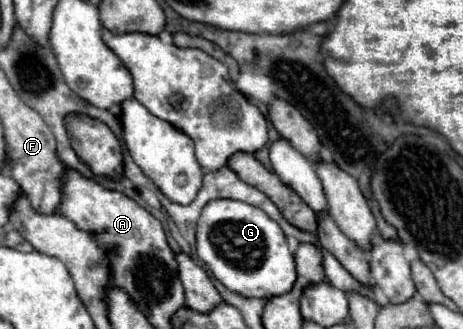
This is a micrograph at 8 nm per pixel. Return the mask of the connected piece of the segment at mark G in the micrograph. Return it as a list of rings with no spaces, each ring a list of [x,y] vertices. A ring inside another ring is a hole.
[[[210,200],[196,226],[196,254],[232,292],[246,298],[272,298],[292,290],[296,282],[294,254],[280,226],[260,208],[240,200]]]

